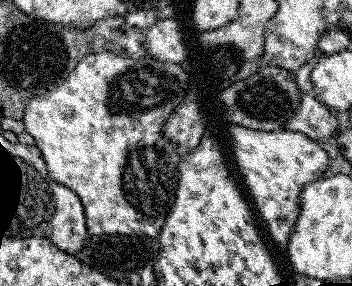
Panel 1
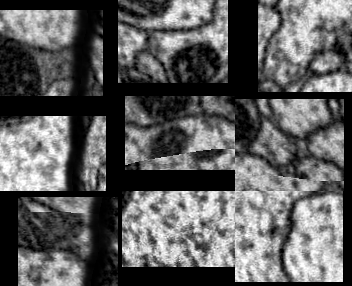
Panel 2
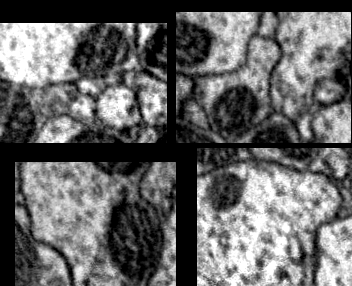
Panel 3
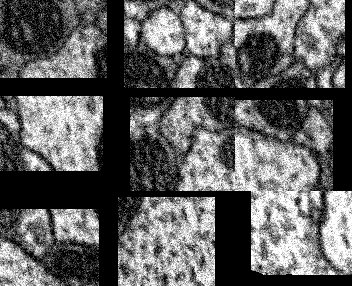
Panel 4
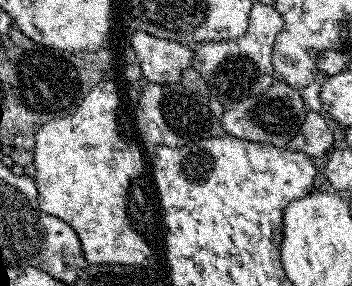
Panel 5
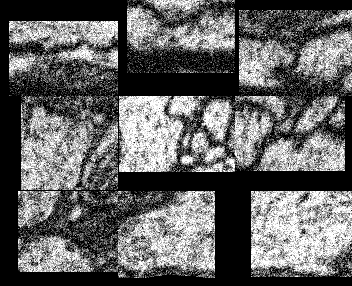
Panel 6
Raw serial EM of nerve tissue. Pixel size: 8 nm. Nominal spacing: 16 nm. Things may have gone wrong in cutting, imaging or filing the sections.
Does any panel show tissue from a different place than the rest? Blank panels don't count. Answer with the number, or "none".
6

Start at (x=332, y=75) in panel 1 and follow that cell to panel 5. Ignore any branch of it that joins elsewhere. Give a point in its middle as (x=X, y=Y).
(x=351, y=98)

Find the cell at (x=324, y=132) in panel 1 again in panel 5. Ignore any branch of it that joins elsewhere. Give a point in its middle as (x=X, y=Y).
(x=315, y=138)

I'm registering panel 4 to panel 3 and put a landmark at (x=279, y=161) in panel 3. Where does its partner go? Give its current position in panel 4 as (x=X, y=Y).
(x=263, y=129)

